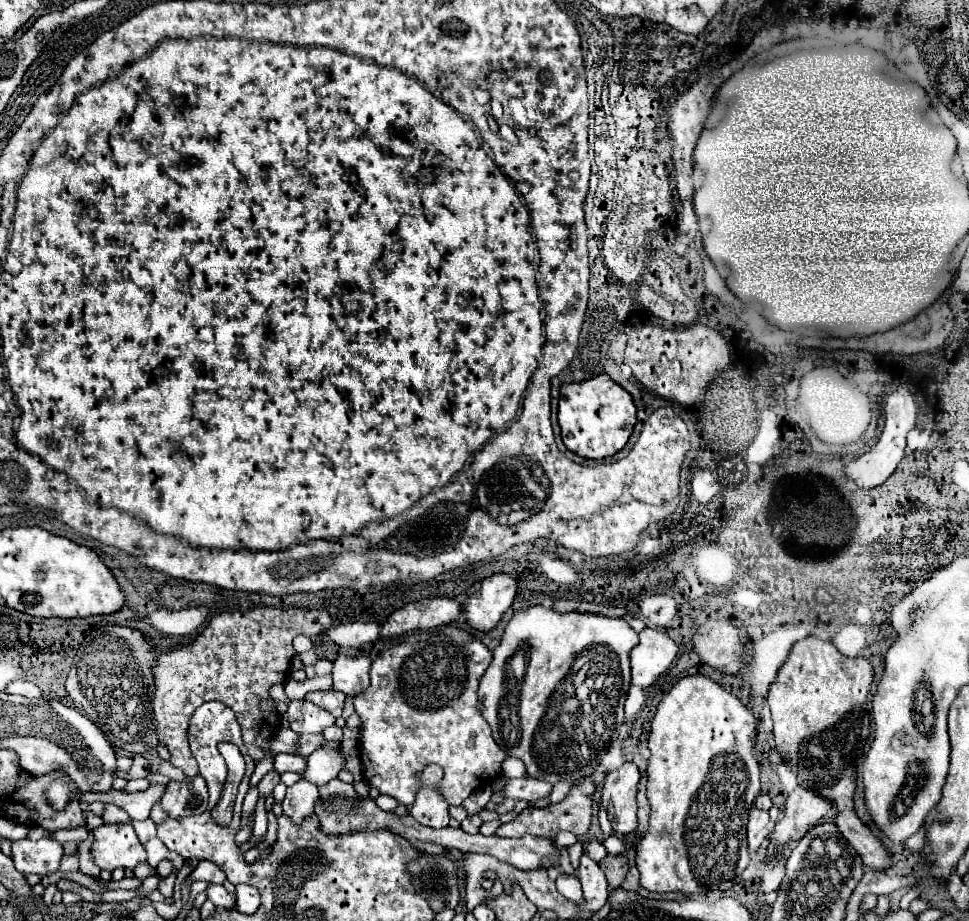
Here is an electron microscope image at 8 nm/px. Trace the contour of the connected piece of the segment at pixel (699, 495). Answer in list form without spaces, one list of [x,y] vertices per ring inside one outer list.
[[[698,470],[694,476],[692,476],[692,496],[698,500],[698,502],[702,502],[702,504],[706,504],[706,502],[710,502],[710,498],[718,492],[718,488],[720,488],[720,484],[718,484],[718,480],[712,476],[712,472],[708,472],[708,470]]]

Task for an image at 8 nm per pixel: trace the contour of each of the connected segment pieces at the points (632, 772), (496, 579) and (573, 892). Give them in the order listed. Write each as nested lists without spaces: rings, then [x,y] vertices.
[[[632,762],[608,772],[602,788],[602,806],[608,812],[616,834],[630,834],[638,826],[636,792],[640,784],[640,770]]]
[[[492,574],[476,582],[472,588],[468,588],[468,596],[462,604],[468,624],[482,632],[492,630],[512,606],[516,592],[518,580],[508,574]]]
[[[558,876],[556,880],[556,888],[558,892],[568,898],[574,904],[582,904],[584,896],[582,896],[582,888],[580,888],[580,880],[576,876]]]

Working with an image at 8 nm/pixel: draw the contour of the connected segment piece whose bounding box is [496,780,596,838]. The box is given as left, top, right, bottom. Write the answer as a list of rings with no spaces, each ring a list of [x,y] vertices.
[[[580,780],[572,786],[572,790],[568,792],[568,796],[558,802],[558,804],[550,804],[546,808],[526,808],[518,814],[518,818],[514,822],[502,824],[496,830],[496,836],[508,836],[508,838],[520,838],[524,834],[532,834],[532,836],[552,836],[556,838],[556,834],[560,830],[568,830],[576,836],[584,836],[590,828],[590,818],[592,818],[592,796],[594,796],[596,786],[588,780]]]

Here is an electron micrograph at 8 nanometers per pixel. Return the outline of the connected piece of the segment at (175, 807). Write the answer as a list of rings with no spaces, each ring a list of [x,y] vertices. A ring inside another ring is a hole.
[[[202,776],[168,782],[156,804],[160,804],[170,816],[196,816],[208,806],[206,782]]]

